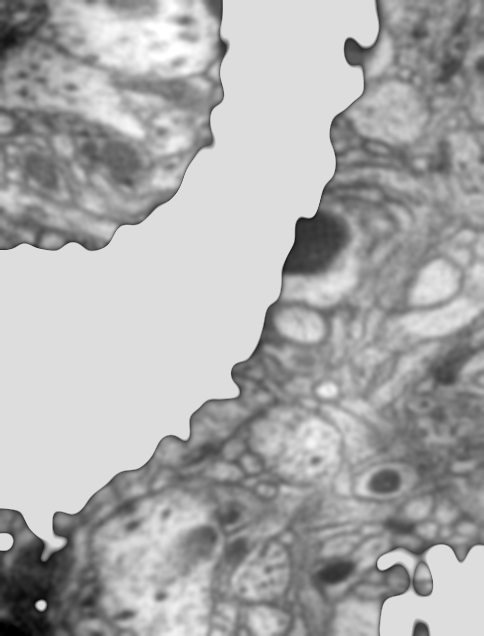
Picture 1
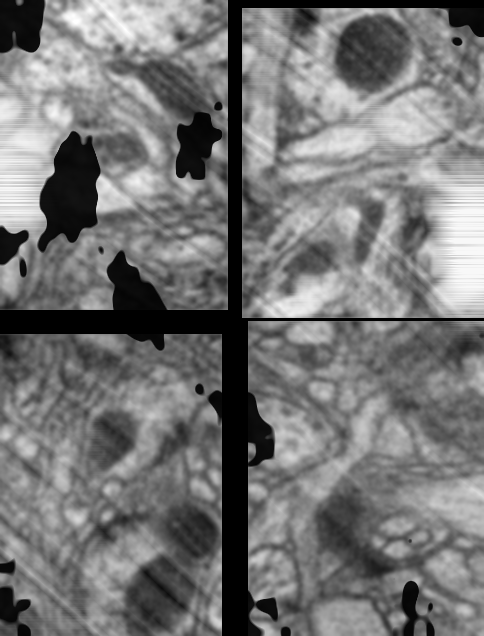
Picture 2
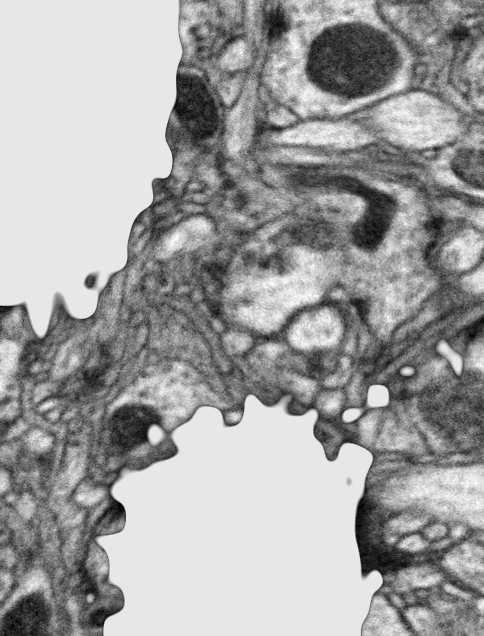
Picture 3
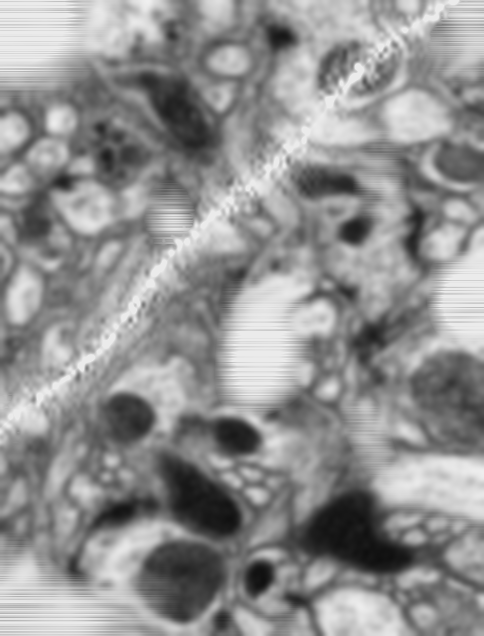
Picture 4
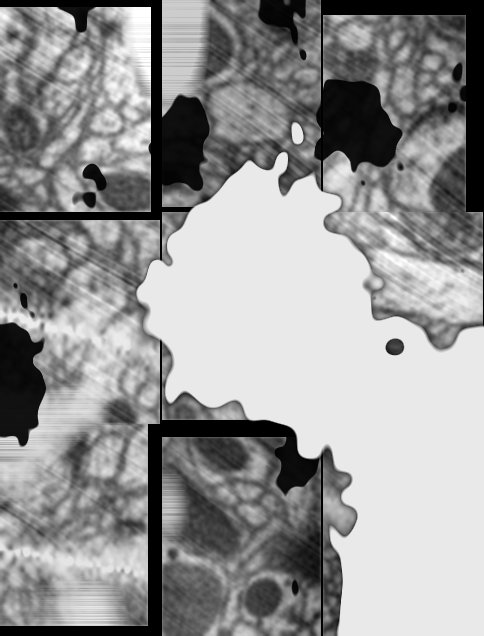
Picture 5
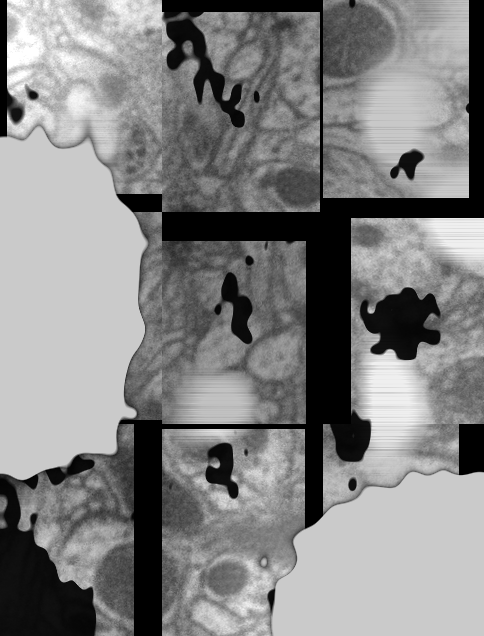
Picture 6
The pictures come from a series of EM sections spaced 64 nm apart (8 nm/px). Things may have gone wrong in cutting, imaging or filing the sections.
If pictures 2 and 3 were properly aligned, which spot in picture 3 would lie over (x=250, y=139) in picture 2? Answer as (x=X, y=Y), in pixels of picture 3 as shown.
(x=232, y=124)

